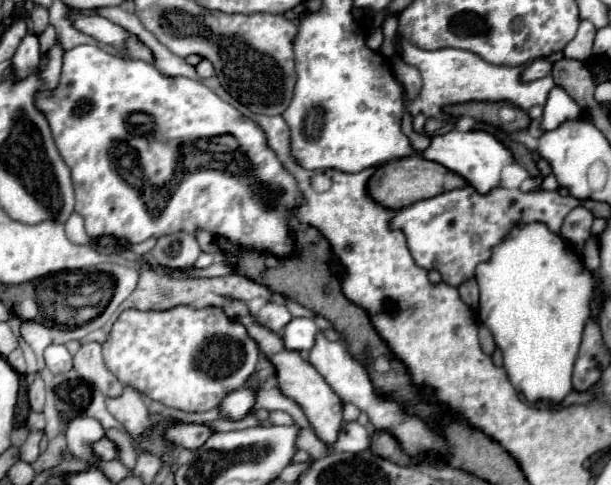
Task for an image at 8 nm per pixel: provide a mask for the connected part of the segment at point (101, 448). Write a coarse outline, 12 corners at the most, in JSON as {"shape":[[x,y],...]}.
{"shape":[[101,439],[95,443],[95,453],[103,461],[119,457],[119,449],[113,441]]}

